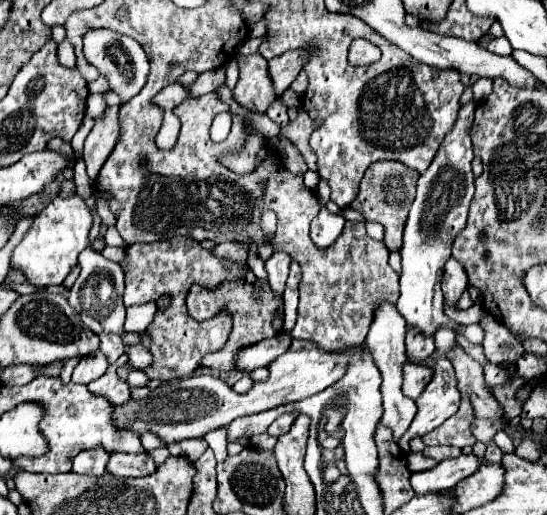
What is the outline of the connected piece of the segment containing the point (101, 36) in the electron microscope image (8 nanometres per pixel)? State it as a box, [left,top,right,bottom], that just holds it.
[83,29,149,103]

